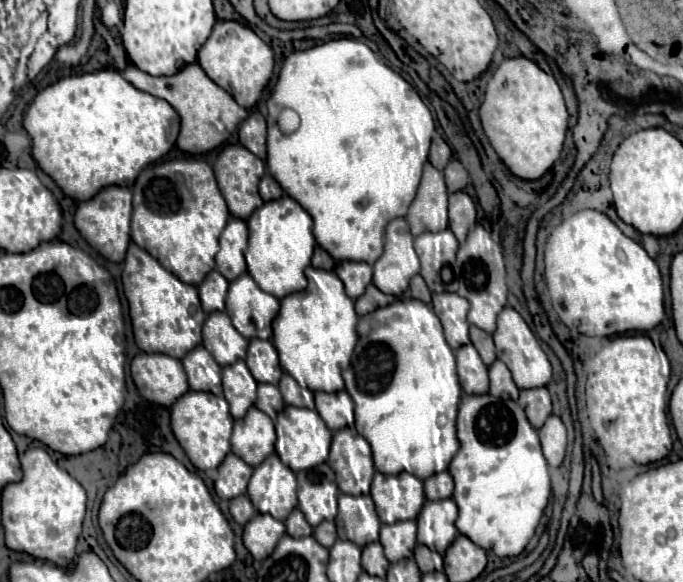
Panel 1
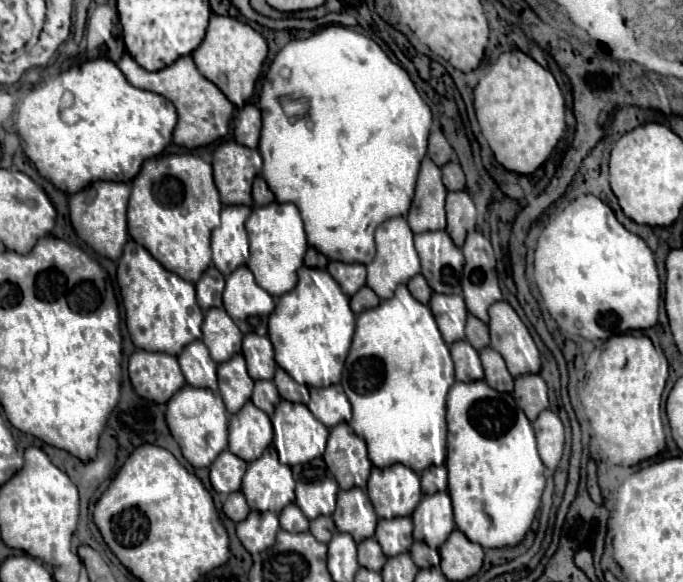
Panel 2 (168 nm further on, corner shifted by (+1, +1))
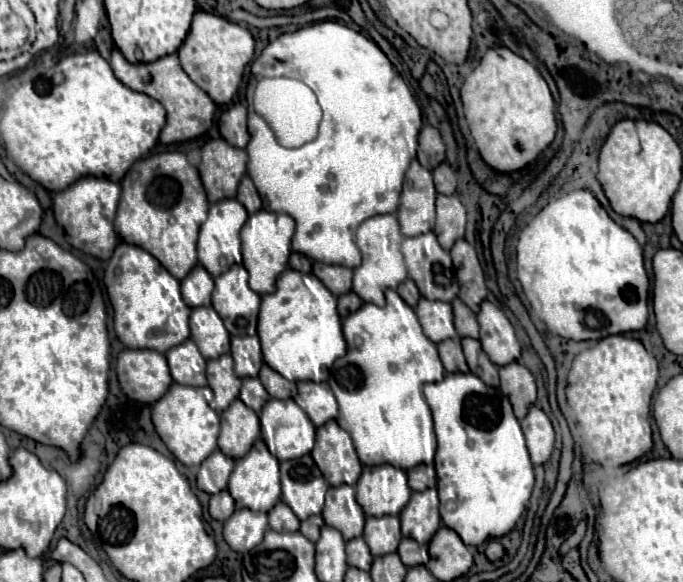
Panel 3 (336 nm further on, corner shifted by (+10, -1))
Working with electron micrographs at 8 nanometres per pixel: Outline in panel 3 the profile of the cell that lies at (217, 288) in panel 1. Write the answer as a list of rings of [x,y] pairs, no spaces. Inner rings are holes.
[[[194,266],[190,270],[190,274],[180,282],[180,292],[184,302],[190,308],[198,308],[198,306],[210,306],[210,296],[214,290],[214,280],[212,276],[206,272],[204,266]]]

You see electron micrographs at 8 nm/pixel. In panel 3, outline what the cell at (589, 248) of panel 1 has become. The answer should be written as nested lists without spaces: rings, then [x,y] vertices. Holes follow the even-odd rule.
[[[574,190],[574,192],[568,192],[560,198],[556,198],[554,202],[546,204],[520,232],[520,238],[518,238],[518,244],[516,244],[516,262],[518,262],[518,280],[522,284],[522,290],[526,294],[526,298],[530,300],[530,306],[534,308],[536,316],[548,326],[548,330],[552,334],[558,334],[562,338],[570,338],[570,340],[600,340],[604,336],[610,336],[610,334],[624,334],[624,332],[634,332],[634,330],[642,330],[646,326],[646,320],[649,315],[649,291],[650,280],[646,270],[644,270],[644,261],[642,248],[636,238],[624,230],[622,226],[618,226],[610,216],[608,212],[602,208],[602,204],[594,198],[592,192],[588,190]]]

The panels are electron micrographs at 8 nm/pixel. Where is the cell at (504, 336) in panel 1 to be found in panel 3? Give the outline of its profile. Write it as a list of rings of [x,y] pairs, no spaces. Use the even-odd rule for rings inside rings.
[[[484,300],[480,304],[478,324],[480,324],[482,348],[494,364],[504,366],[510,364],[512,360],[518,360],[520,344],[516,340],[512,324],[498,306]]]

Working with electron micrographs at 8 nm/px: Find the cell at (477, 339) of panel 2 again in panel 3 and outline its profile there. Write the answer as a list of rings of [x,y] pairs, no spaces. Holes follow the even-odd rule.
[[[454,298],[454,300],[452,300],[452,308],[454,308],[454,326],[456,326],[458,336],[478,338],[476,314],[474,314],[460,298]]]

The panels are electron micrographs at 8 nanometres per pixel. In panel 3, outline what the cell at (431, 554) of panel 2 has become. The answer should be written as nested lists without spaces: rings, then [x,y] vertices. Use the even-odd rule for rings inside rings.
[[[402,538],[398,546],[398,554],[406,566],[424,565],[430,559],[428,547],[421,545],[412,538]]]

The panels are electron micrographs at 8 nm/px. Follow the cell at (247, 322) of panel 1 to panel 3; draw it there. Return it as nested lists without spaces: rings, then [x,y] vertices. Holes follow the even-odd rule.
[[[234,264],[214,280],[212,306],[232,336],[254,336],[260,310],[260,294],[248,286],[248,272]]]

